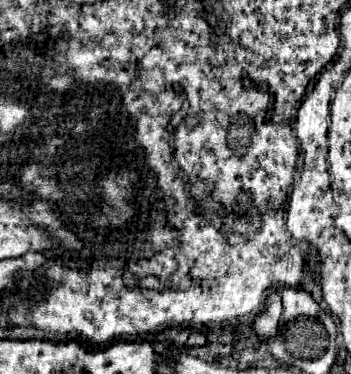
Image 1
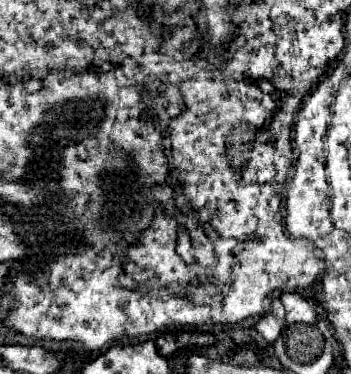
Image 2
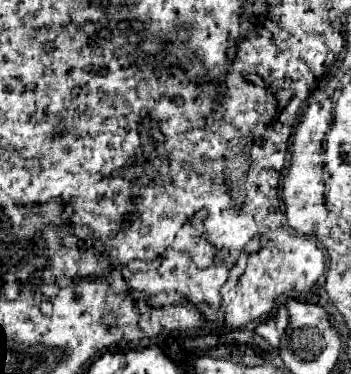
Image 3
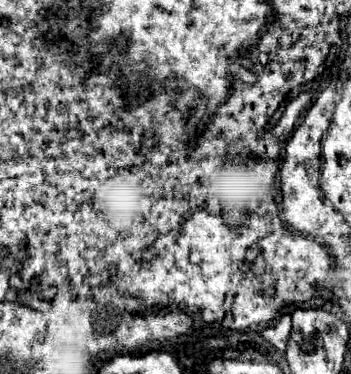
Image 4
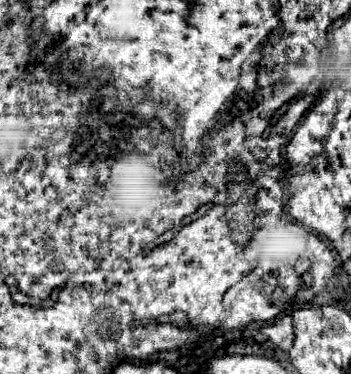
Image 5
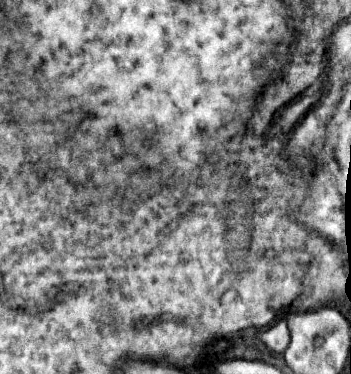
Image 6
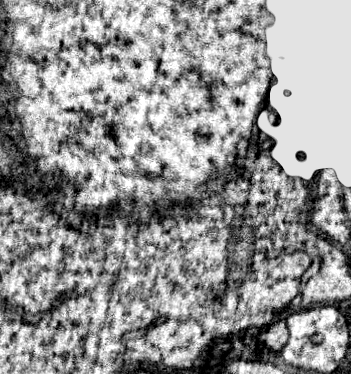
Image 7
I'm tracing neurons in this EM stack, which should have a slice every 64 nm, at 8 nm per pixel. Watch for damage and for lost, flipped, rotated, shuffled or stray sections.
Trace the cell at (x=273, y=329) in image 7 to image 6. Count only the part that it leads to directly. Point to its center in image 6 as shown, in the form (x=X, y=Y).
(x=278, y=338)

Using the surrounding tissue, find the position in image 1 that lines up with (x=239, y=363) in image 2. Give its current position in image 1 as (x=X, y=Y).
(x=238, y=364)

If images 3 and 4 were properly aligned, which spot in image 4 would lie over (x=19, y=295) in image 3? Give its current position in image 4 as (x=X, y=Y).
(x=21, y=297)

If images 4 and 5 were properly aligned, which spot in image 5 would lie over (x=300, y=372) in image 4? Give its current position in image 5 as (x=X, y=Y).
(x=305, y=369)

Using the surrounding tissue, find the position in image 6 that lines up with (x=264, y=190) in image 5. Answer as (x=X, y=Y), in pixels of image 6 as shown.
(x=263, y=190)

